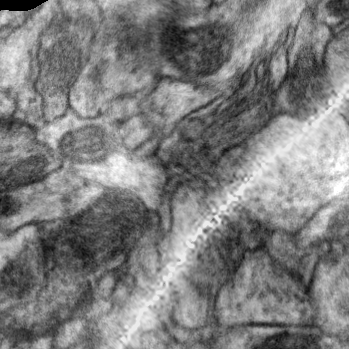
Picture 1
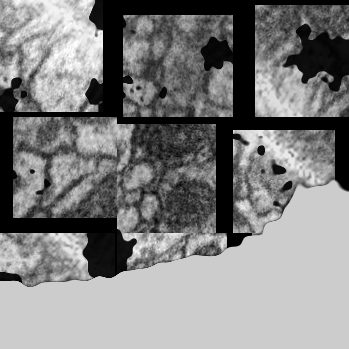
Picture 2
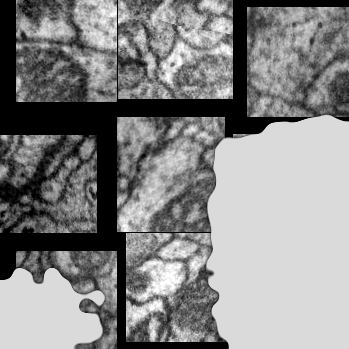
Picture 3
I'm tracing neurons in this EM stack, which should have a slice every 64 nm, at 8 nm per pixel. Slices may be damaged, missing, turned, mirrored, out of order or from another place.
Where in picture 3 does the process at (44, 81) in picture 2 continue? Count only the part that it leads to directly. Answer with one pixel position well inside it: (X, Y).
(111, 11)

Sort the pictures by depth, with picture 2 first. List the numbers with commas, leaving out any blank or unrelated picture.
2, 1, 3

